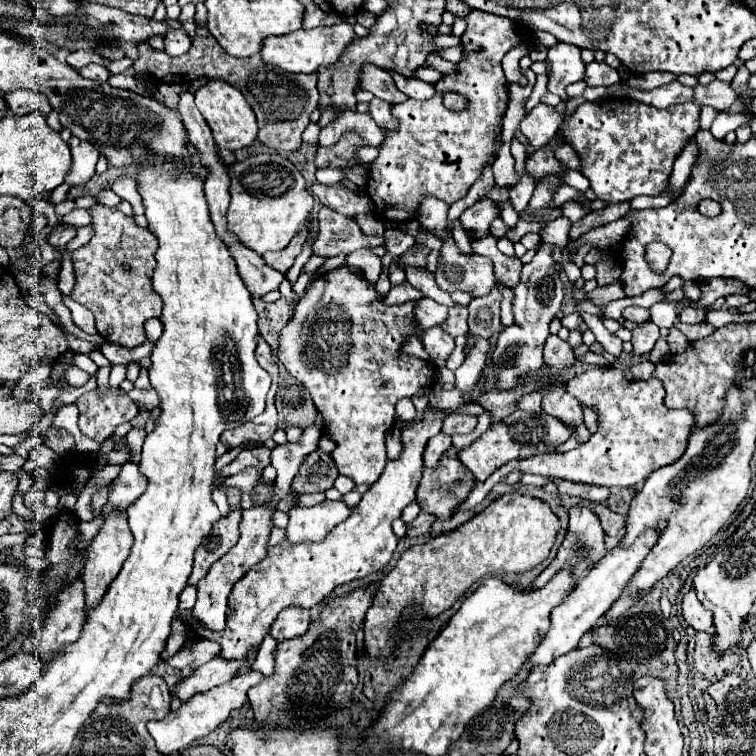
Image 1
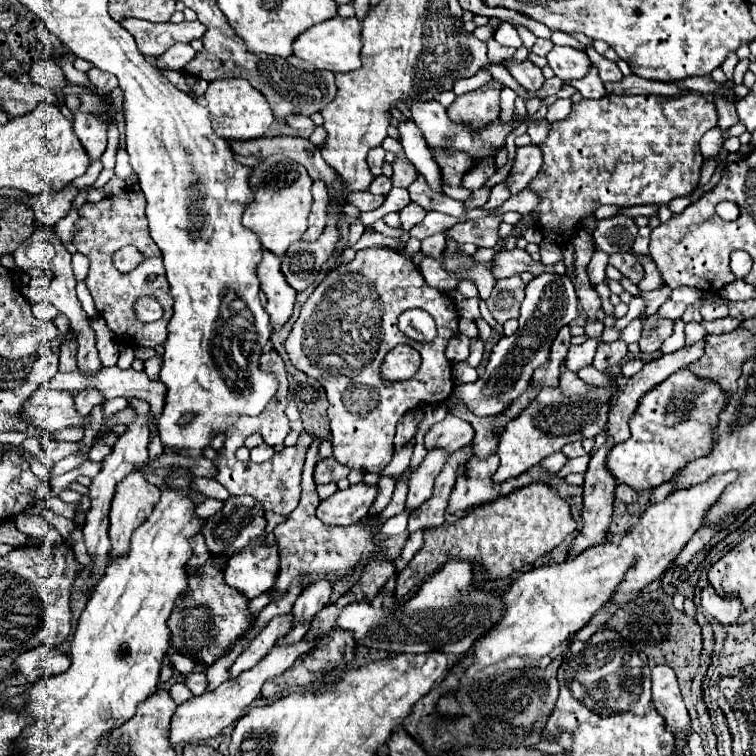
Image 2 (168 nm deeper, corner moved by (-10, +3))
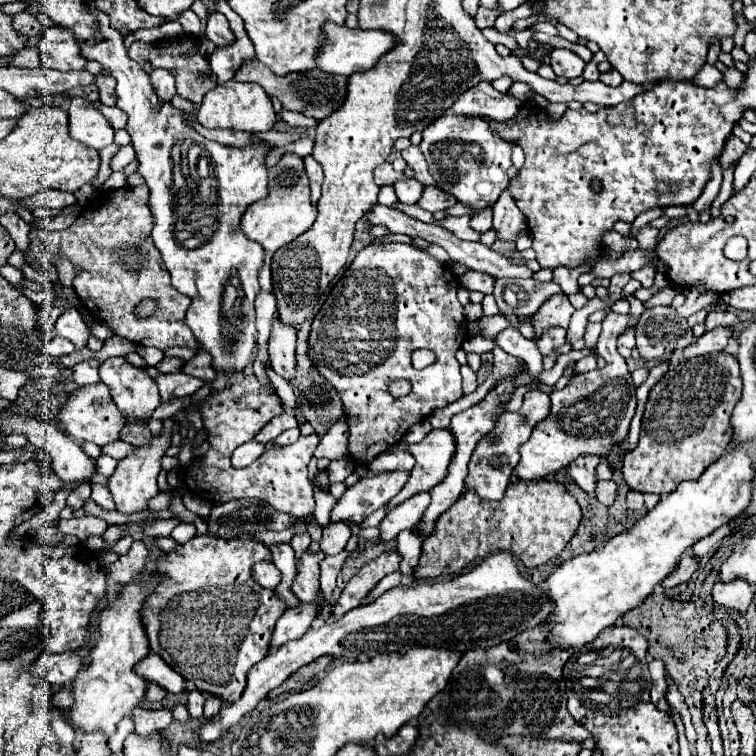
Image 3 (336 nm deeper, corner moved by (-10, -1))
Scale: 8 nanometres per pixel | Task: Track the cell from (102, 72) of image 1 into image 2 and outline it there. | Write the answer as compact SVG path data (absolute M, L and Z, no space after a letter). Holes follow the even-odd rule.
M91 68L87 72L89 80L93 86L97 86L99 90L113 90L117 86L117 78L113 74L107 74L107 72L101 72L99 68Z

